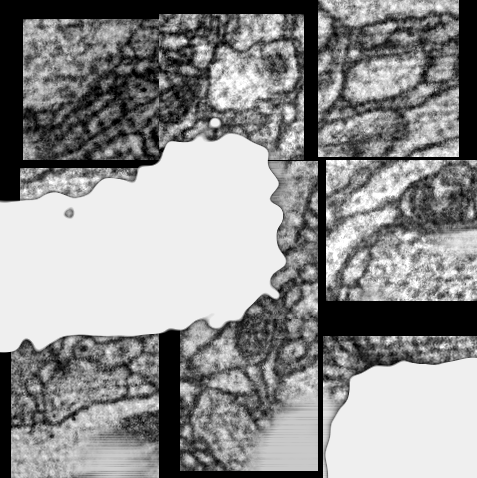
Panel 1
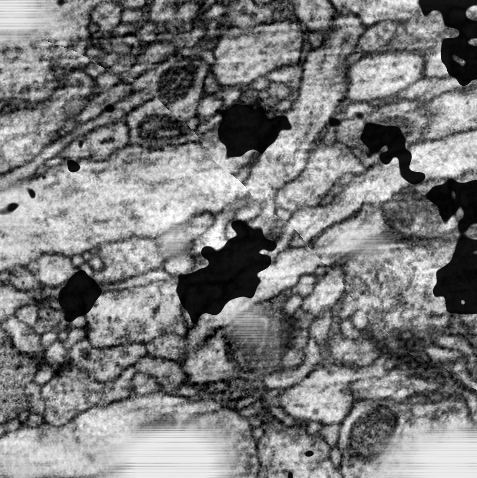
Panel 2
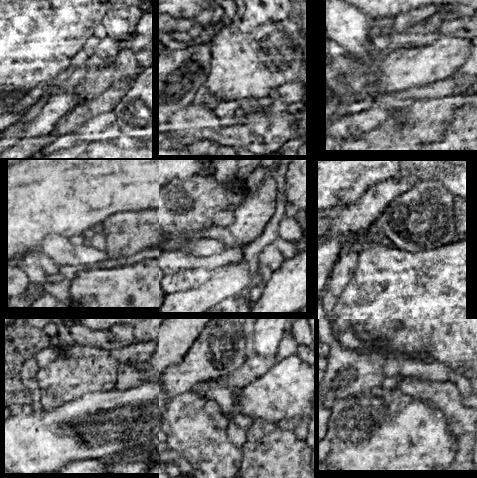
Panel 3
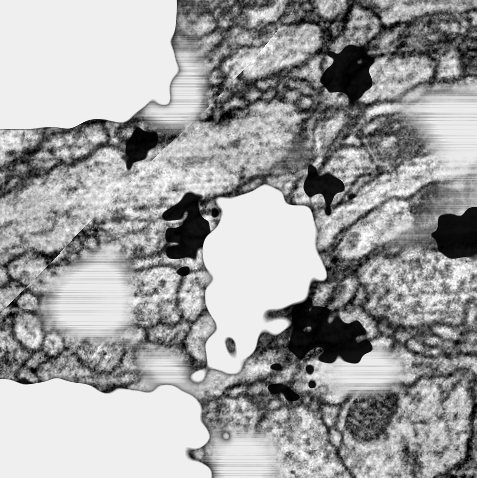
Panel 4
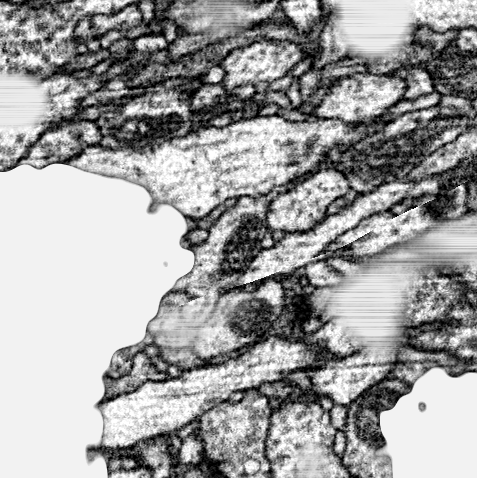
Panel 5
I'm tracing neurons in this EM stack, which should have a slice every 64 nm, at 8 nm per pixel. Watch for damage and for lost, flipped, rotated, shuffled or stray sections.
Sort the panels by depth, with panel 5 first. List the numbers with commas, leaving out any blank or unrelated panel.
5, 4, 2, 1, 3

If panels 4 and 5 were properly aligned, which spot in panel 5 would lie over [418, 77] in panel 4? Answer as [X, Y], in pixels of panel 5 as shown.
[395, 95]

